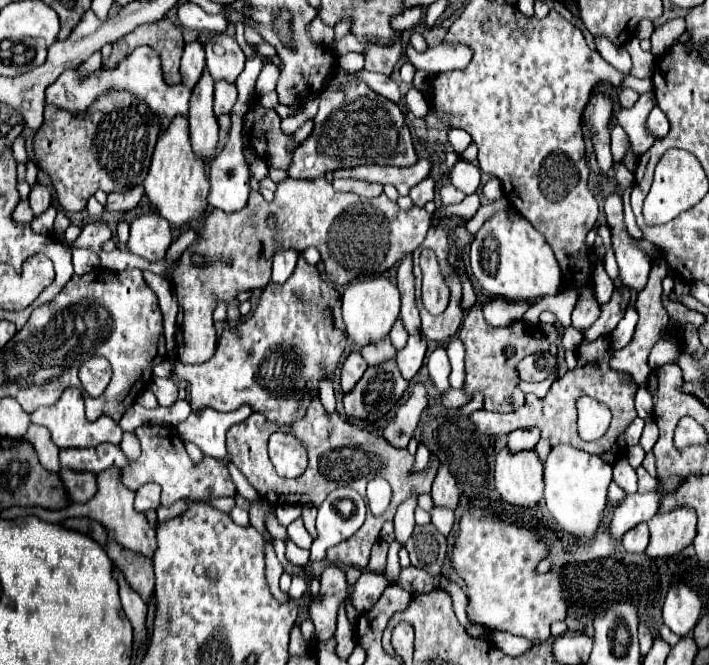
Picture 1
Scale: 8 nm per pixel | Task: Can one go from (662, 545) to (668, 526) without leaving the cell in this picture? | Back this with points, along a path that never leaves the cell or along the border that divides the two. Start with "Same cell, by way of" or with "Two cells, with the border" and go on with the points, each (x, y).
Same cell, by way of (670, 538)

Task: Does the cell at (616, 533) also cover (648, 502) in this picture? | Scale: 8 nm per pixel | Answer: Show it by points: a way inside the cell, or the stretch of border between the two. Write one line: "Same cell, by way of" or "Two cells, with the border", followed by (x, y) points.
Same cell, by way of (631, 518)

